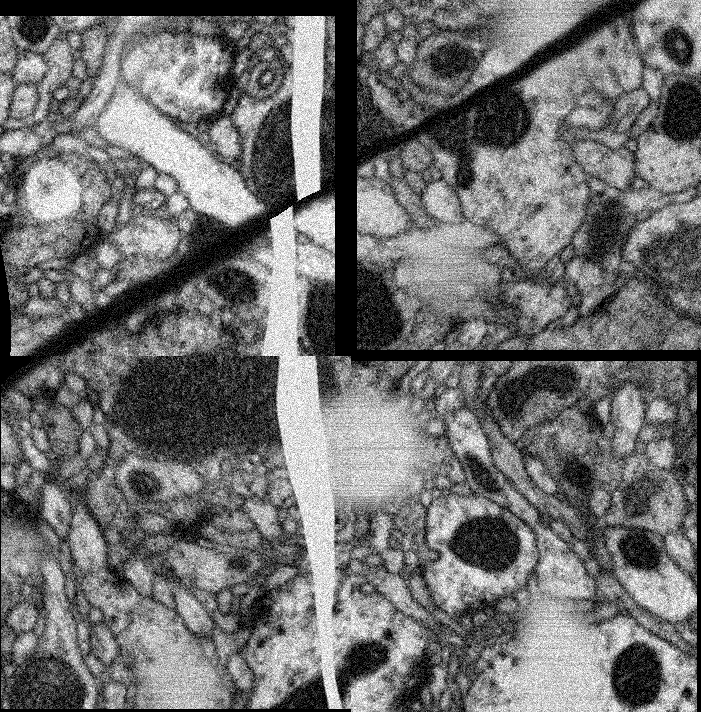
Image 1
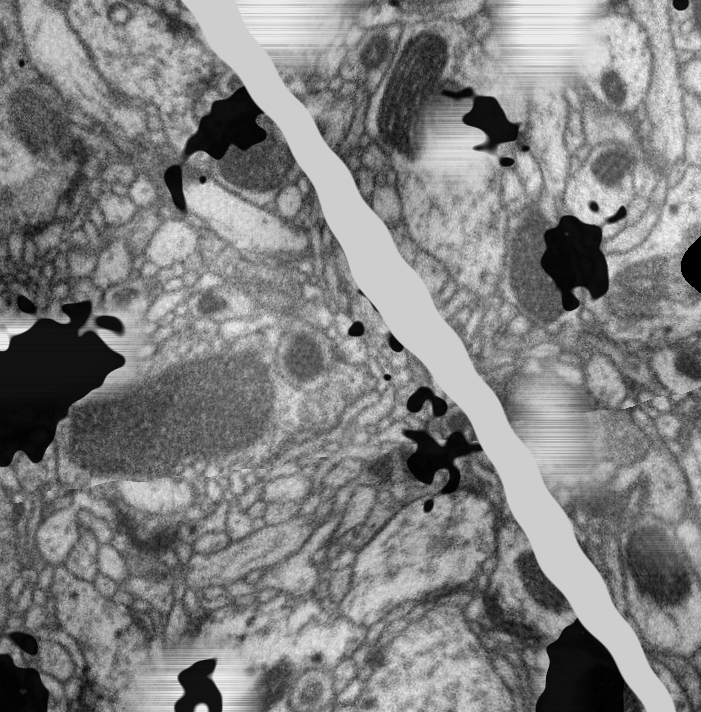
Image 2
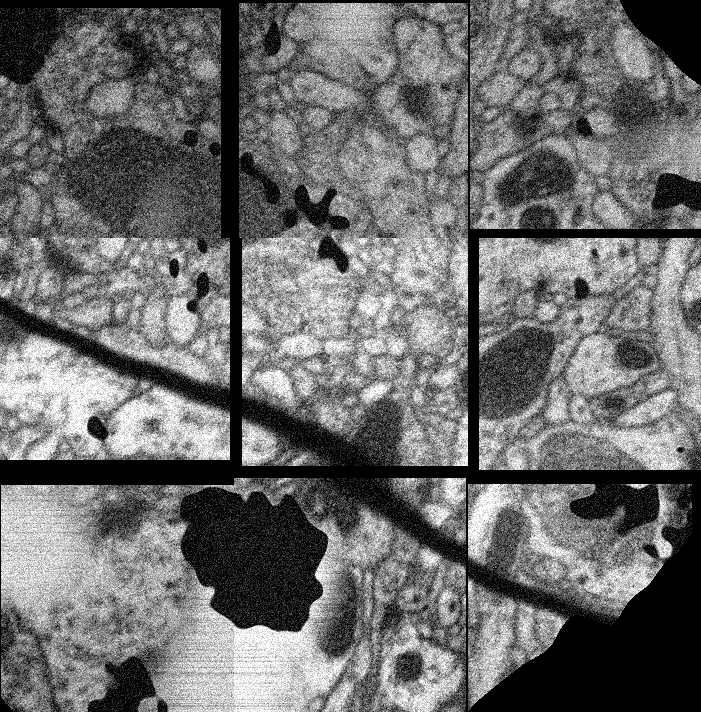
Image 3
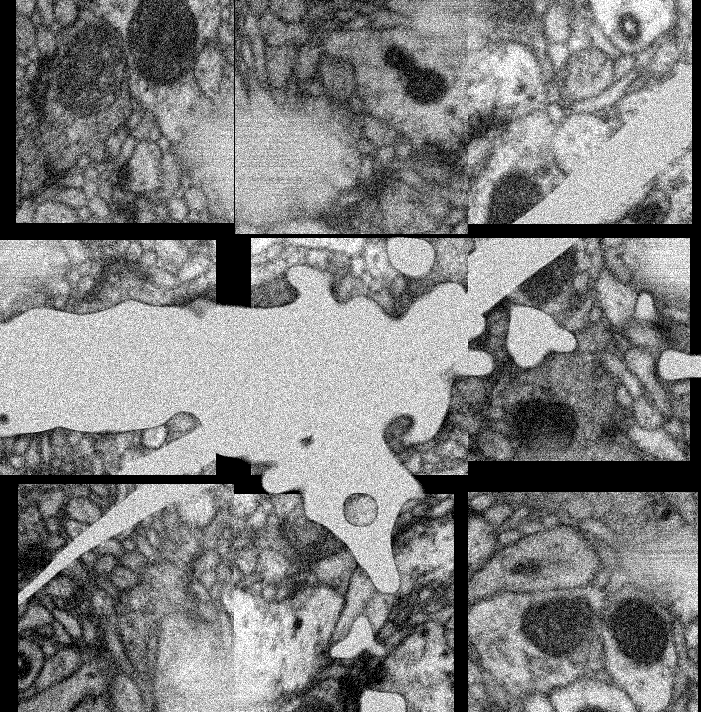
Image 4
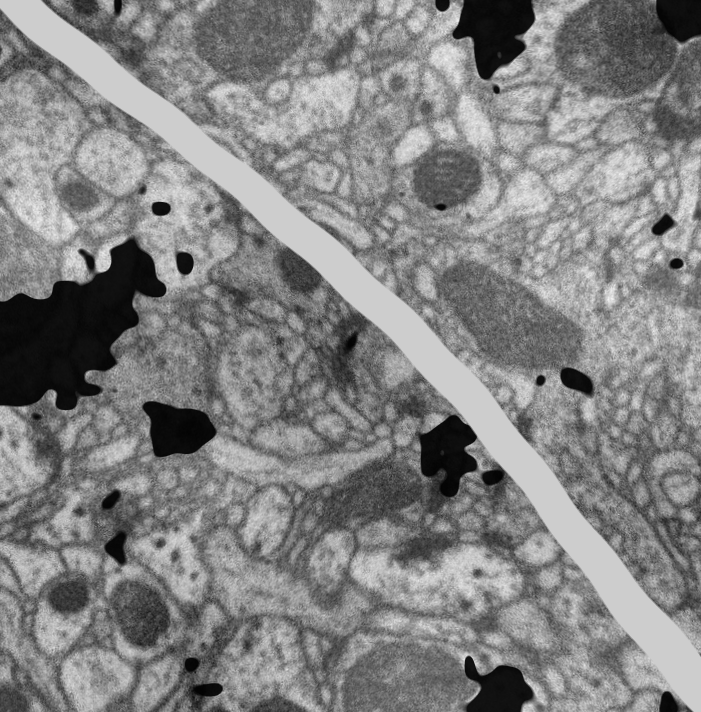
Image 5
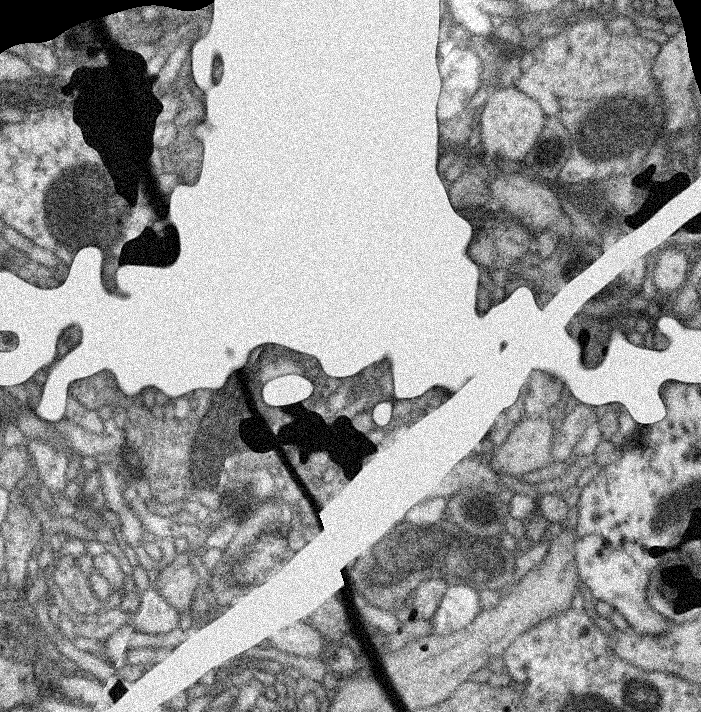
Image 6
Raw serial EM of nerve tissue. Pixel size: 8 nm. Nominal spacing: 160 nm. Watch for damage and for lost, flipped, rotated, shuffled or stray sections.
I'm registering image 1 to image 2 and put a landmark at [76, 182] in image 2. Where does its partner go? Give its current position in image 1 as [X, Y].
[118, 210]

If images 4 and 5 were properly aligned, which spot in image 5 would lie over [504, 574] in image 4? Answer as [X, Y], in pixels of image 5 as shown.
[213, 562]

